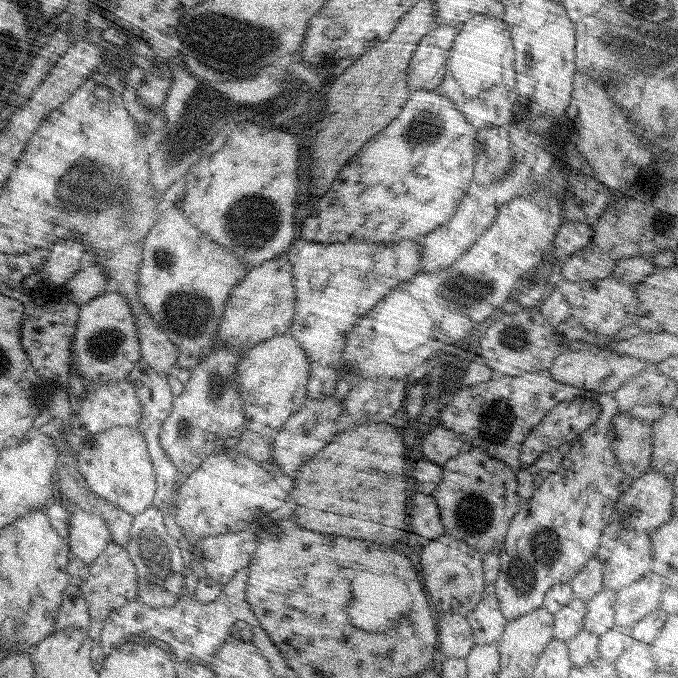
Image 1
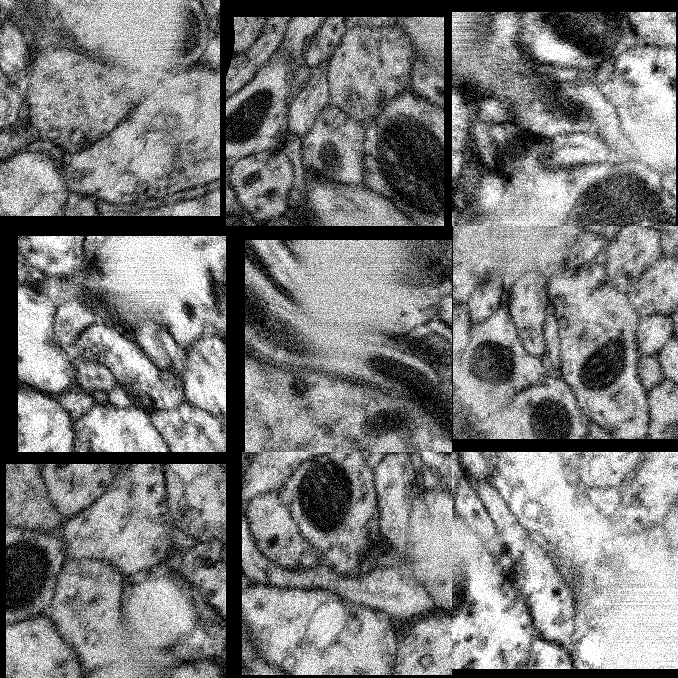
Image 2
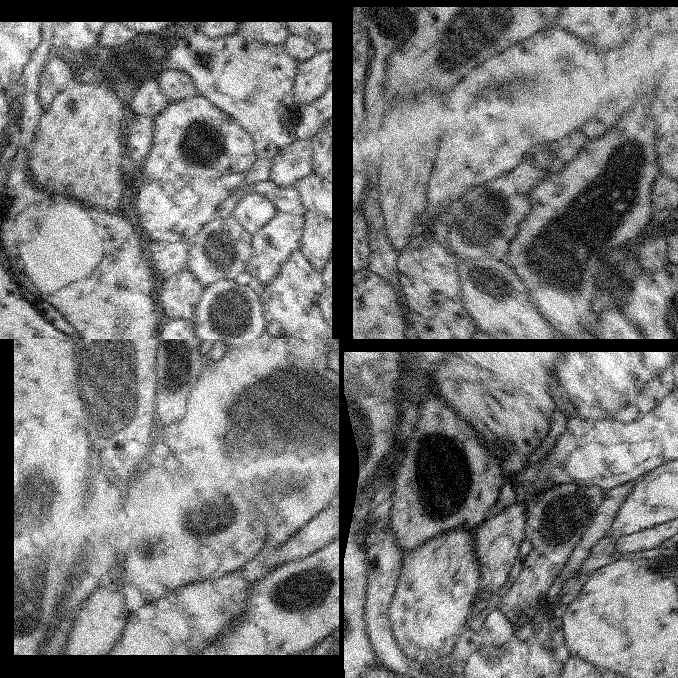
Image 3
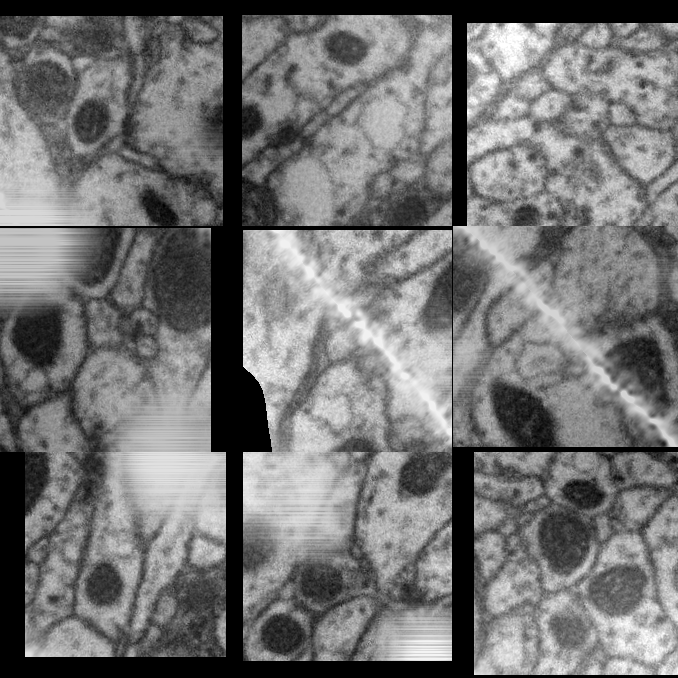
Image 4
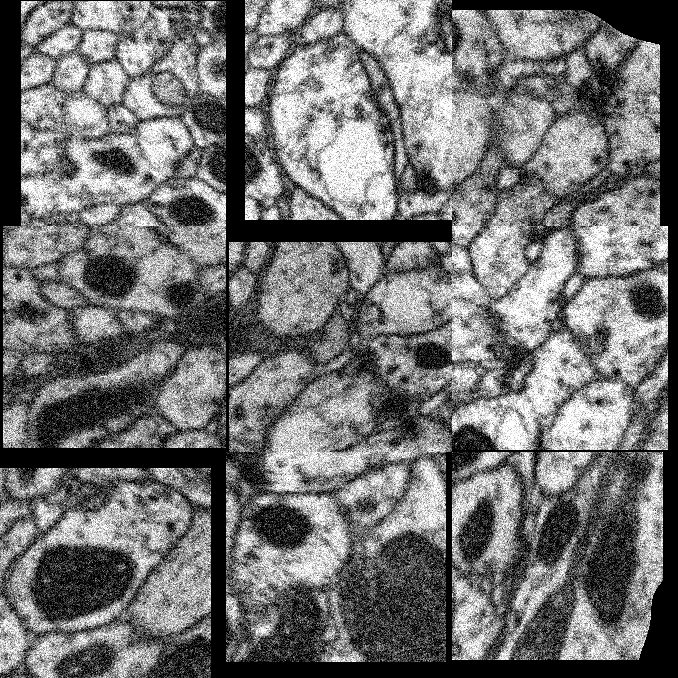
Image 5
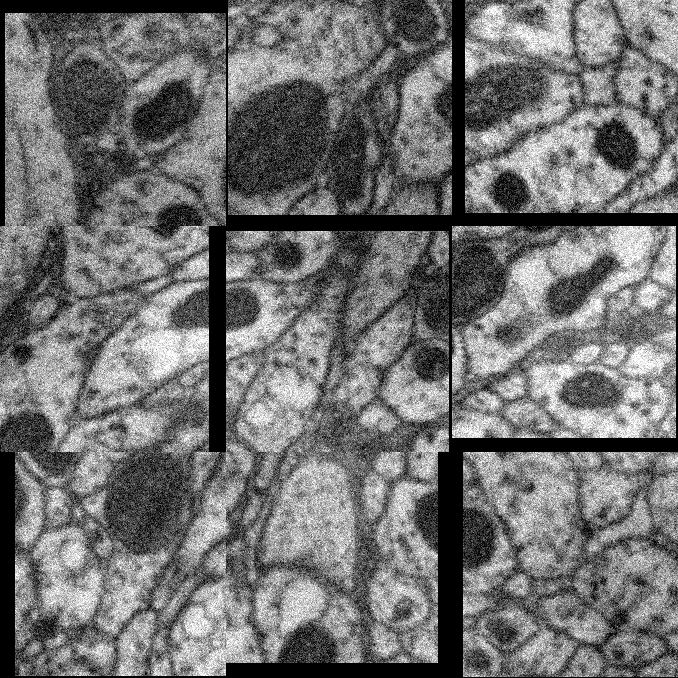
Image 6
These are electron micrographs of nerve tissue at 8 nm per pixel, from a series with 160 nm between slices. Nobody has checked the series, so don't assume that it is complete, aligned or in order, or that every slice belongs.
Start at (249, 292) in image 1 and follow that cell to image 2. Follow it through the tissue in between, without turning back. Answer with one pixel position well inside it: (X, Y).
(95, 630)

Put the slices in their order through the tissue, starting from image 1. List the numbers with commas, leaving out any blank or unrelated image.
1, 2, 5, 3, 6, 4

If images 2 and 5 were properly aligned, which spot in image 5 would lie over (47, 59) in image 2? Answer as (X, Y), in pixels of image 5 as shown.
(248, 328)

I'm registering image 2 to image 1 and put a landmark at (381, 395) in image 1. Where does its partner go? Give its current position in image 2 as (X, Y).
(1, 39)

